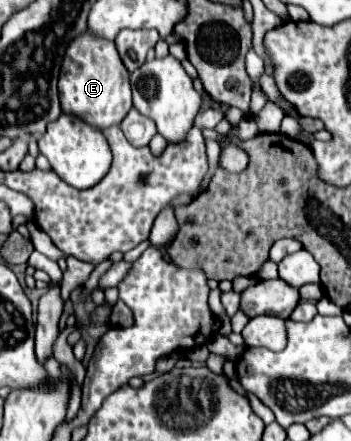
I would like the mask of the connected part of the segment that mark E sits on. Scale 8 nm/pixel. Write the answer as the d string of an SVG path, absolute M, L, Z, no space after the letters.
M84 33L78 41L70 43L70 49L62 61L58 89L62 111L94 125L96 129L120 125L132 109L130 73L122 65L118 51L114 49L114 41L102 41L98 37L90 37L90 33Z

